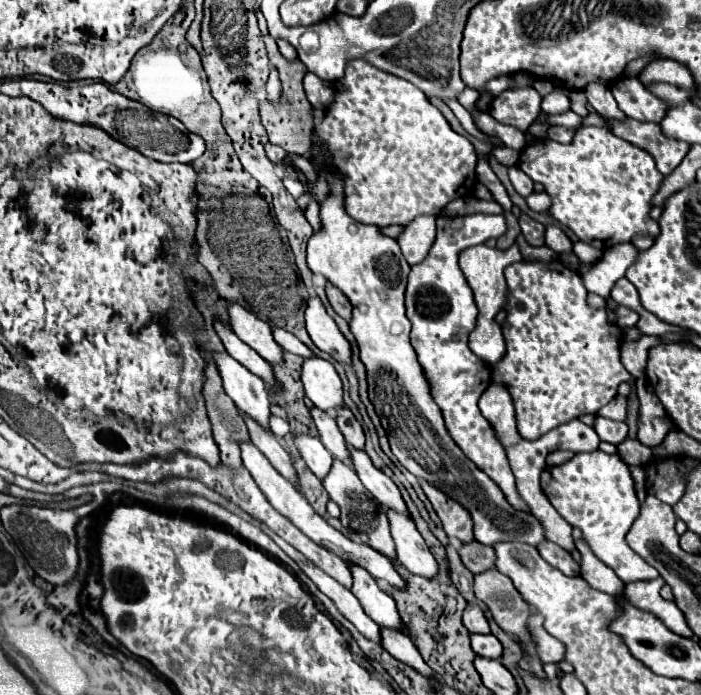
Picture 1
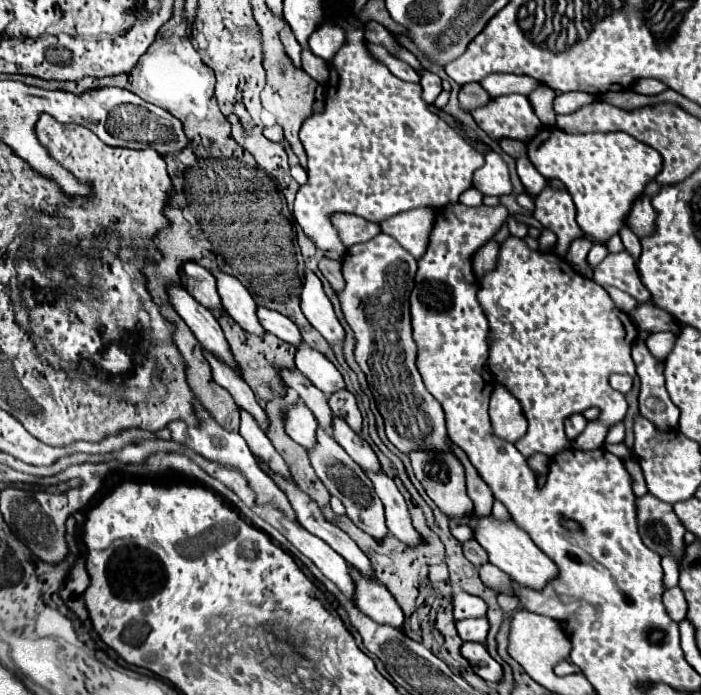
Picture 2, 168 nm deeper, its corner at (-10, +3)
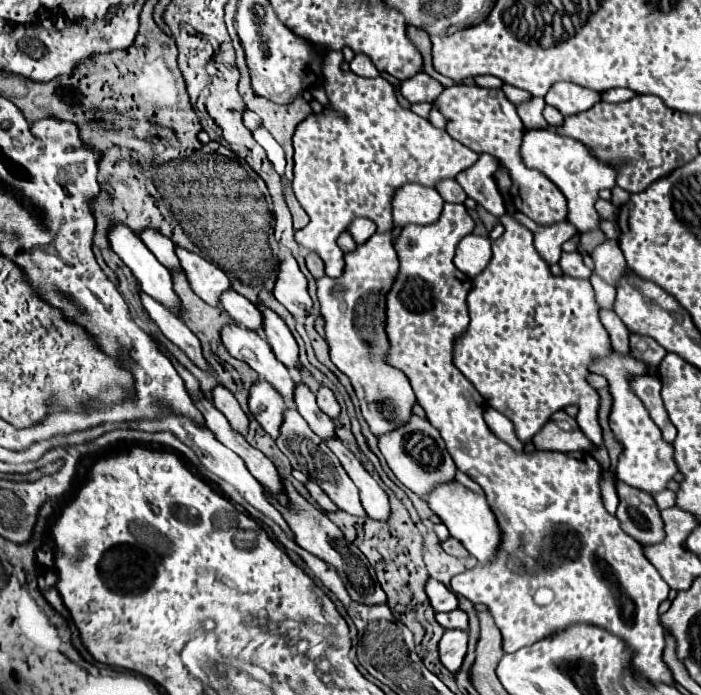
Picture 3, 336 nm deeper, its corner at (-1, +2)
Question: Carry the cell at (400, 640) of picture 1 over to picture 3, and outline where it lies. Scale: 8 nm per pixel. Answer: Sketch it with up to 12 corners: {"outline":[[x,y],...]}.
{"outline":[[294,486],[282,510],[298,546],[324,560],[358,604],[386,604],[374,568]]}

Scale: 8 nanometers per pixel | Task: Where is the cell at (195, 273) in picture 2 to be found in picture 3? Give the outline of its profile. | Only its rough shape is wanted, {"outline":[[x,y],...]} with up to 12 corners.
{"outline":[[144,230],[142,242],[170,272],[182,270],[174,244],[156,230]]}

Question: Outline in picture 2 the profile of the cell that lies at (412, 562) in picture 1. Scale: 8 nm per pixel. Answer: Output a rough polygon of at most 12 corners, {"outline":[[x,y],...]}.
{"outline":[[367,473],[383,501],[389,533],[407,545],[421,537],[405,499],[385,473]]}

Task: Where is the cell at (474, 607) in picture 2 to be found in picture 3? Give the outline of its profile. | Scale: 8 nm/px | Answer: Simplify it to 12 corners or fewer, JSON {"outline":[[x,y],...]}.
{"outline":[[428,580],[426,594],[436,612],[458,608],[456,594],[438,580]]}

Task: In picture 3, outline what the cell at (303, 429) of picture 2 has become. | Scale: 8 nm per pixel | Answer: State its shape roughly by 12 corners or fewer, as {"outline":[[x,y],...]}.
{"outline":[[264,378],[248,406],[260,426],[280,436],[286,400]]}

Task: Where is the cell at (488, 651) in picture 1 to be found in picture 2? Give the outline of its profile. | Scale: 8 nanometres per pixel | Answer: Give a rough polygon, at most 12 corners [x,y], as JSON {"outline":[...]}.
{"outline":[[487,619],[455,621],[463,641],[485,643]]}

